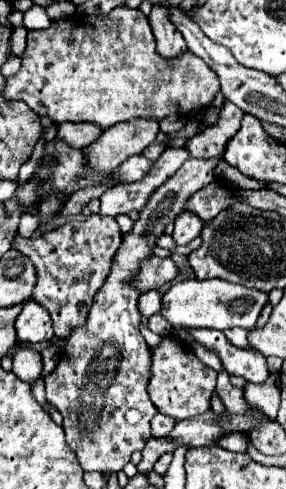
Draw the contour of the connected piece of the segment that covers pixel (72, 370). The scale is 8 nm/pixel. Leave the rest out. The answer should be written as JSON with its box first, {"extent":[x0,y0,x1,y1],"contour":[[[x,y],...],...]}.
{"extent":[45,155,221,471],"contour":[[[221,155],[215,159],[187,159],[175,175],[151,193],[149,203],[143,205],[137,221],[133,221],[133,229],[123,235],[113,257],[111,273],[93,297],[85,323],[63,339],[65,345],[59,351],[57,367],[45,379],[47,401],[63,415],[67,445],[77,455],[83,471],[121,471],[123,465],[129,463],[131,453],[141,451],[151,437],[151,419],[157,413],[147,393],[151,379],[151,347],[139,331],[141,311],[137,303],[141,293],[131,283],[141,263],[153,255],[165,227],[185,211],[187,199],[213,181],[213,169],[219,161]]]}

